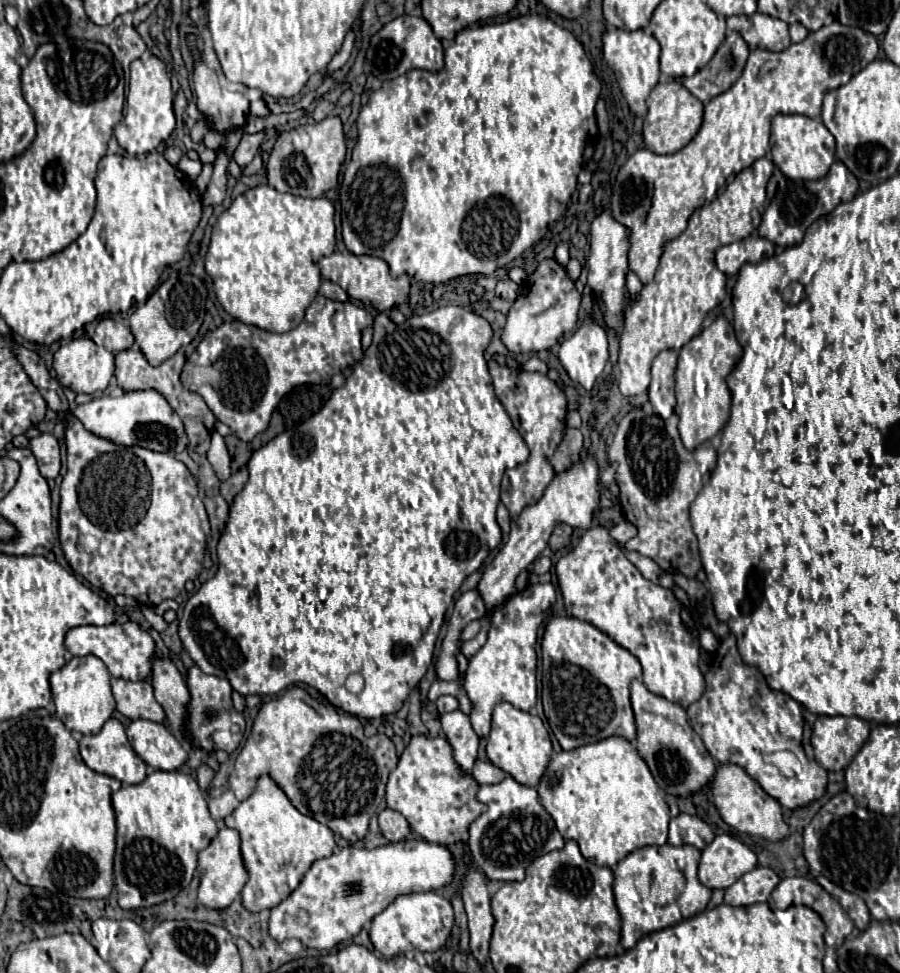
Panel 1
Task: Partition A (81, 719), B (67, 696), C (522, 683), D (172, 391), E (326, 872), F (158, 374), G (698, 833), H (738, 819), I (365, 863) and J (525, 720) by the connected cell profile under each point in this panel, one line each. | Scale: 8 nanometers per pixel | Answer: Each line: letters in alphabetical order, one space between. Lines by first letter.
A B
C
D F
E I
G
H
J

